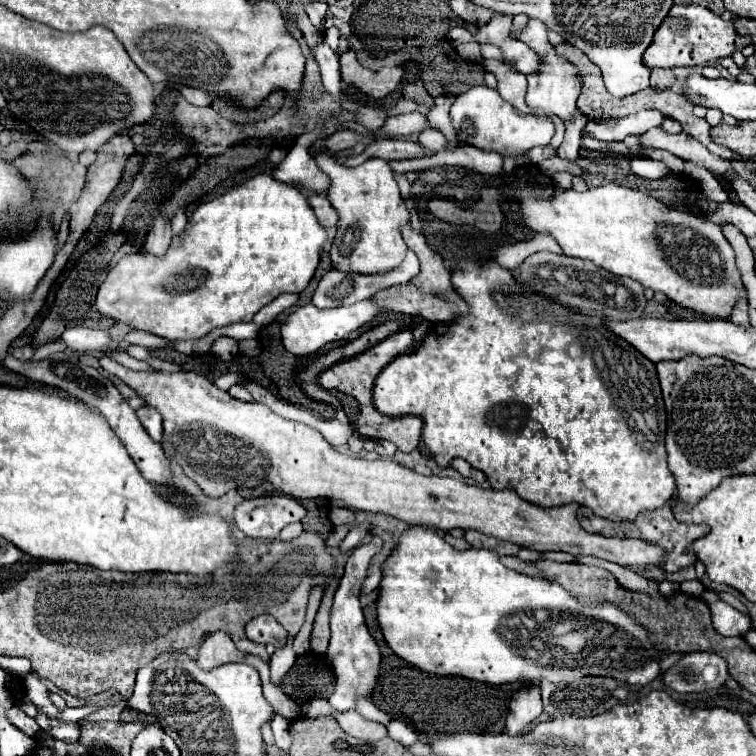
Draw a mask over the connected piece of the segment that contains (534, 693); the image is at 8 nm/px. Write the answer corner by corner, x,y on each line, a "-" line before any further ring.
532,683
528,687
520,687
510,701
506,733
508,735
524,735
530,729
530,723
542,713
540,685

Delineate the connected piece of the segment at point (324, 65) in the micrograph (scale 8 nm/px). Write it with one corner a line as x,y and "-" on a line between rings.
322,41
322,43
318,43
316,49
314,49
314,57
316,57
318,65
320,65
324,87
326,87
328,93
332,93
334,97
340,97
342,77
340,77
340,63
338,63
338,55
328,47
326,41

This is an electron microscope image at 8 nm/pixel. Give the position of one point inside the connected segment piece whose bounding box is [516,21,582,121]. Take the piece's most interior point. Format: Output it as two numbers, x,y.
555,86

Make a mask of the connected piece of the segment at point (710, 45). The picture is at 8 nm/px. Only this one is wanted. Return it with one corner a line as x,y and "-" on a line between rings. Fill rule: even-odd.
674,5
666,15
666,21
662,21
658,31
654,33
654,41
650,43
650,49
646,49
642,61
646,61
646,67
650,69
694,67
728,57
734,51
744,49
746,45
750,45
750,37
738,35
732,21
724,21
722,17
700,5

